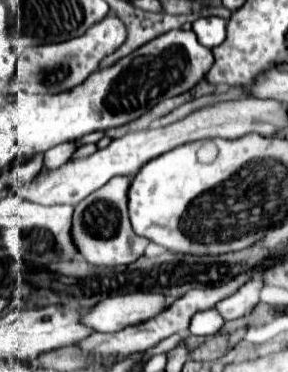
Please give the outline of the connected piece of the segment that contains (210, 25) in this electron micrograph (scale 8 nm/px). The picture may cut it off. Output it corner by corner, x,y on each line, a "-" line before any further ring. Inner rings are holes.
209,16
209,18
197,18
195,22
195,34
197,34
197,40
207,46
207,48
213,48
213,46
219,46
223,40
225,40
225,20
219,18
219,16

